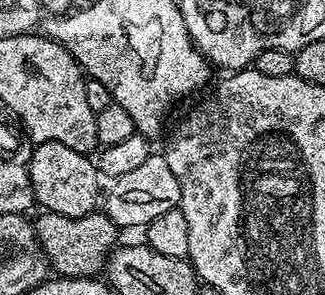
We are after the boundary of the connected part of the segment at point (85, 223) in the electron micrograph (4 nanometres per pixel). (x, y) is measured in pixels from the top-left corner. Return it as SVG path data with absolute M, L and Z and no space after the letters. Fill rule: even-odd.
M45 211L38 219L34 218L32 224L33 234L37 236L37 243L41 247L41 254L45 256L50 268L58 276L66 279L87 279L100 276L104 272L105 261L108 259L110 251L119 243L119 239L117 239L119 229L104 213L94 213L83 217L63 217L54 211Z

